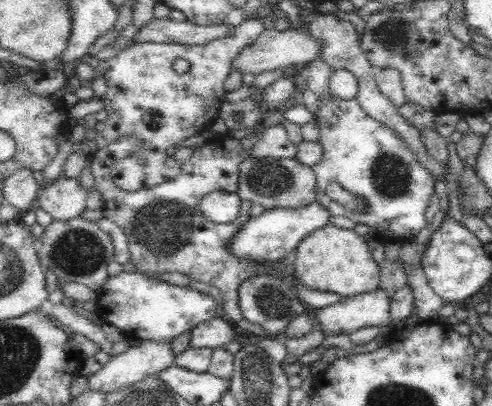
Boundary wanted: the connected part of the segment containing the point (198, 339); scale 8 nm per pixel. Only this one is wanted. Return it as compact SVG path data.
M217 315L193 327L190 332L190 348L208 346L212 349L224 346L228 342L240 339L242 333L235 329L233 323Z

